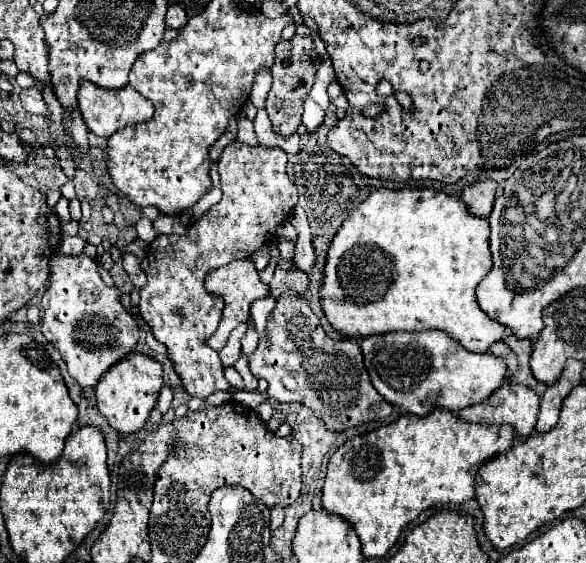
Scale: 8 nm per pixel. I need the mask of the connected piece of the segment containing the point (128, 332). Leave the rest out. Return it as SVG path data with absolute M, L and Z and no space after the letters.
M54 254L50 260L50 284L42 296L42 334L60 352L68 374L80 386L96 386L106 370L136 350L138 322L120 304L120 290L102 282L98 266L88 256Z

